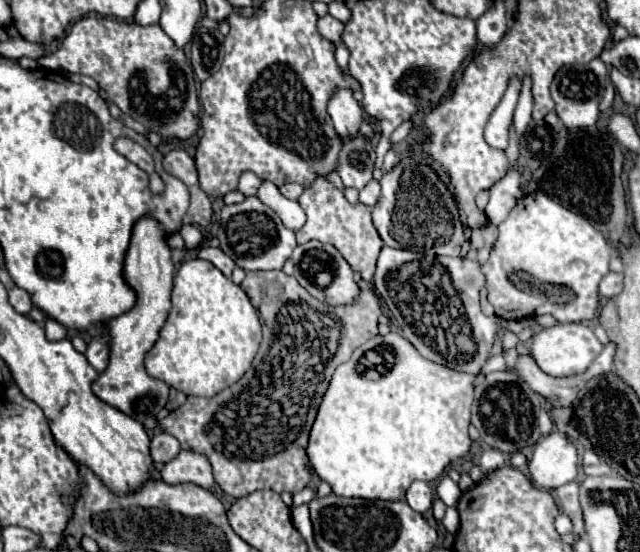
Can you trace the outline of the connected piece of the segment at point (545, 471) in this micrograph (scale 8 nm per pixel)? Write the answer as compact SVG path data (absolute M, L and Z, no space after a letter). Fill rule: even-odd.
M558 430L540 438L528 462L530 480L538 488L558 488L572 482L578 474L576 446Z

